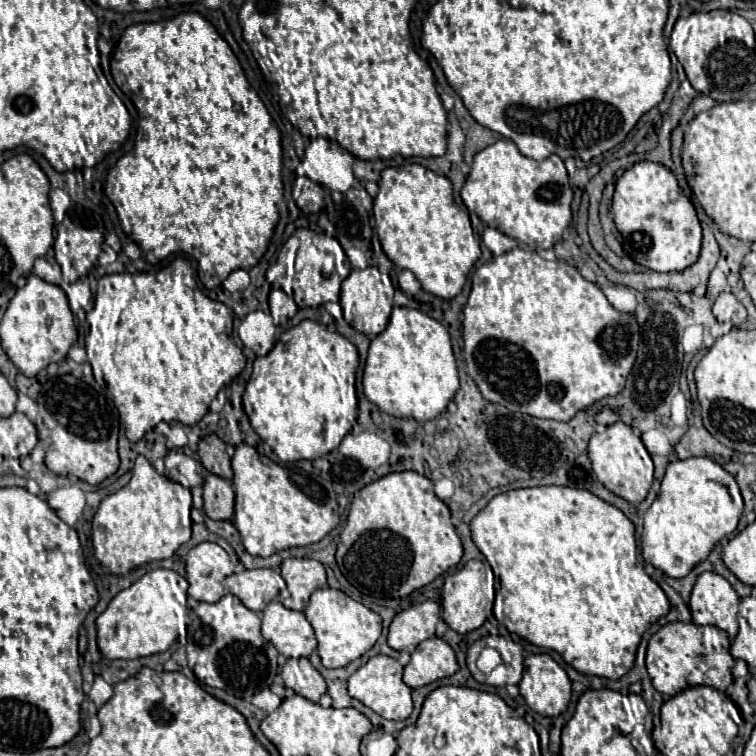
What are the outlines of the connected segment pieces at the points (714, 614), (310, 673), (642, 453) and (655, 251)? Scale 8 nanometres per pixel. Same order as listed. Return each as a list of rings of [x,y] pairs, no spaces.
[[[703,572],[697,578],[689,600],[695,624],[717,626],[733,640],[737,636],[737,606],[739,596],[725,578],[715,572]]]
[[[291,658],[281,670],[283,684],[297,694],[305,696],[311,702],[319,702],[319,698],[327,692],[327,684],[323,676],[311,666],[309,658]]]
[[[615,422],[607,426],[605,432],[593,434],[589,440],[589,458],[597,478],[605,488],[625,498],[627,502],[643,502],[651,484],[653,484],[653,460],[641,442],[641,438],[633,432],[631,426],[623,422]]]
[[[637,162],[617,180],[613,220],[627,256],[655,272],[681,272],[699,260],[701,224],[695,208],[681,194],[677,178],[661,164]]]

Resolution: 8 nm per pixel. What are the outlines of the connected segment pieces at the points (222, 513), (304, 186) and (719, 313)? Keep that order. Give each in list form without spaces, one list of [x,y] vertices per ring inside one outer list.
[[[209,474],[203,482],[203,512],[213,520],[231,520],[233,516],[233,486],[221,476]]]
[[[307,176],[296,178],[292,187],[292,197],[301,211],[306,214],[319,213],[325,206],[325,190]]]
[[[731,292],[719,294],[719,298],[713,304],[713,314],[719,322],[729,324],[733,328],[743,326],[743,322],[747,320],[747,312],[745,312],[743,304],[737,302],[737,298]]]

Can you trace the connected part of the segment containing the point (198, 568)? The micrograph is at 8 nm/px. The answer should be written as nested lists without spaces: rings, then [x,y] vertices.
[[[203,542],[187,554],[189,596],[199,602],[217,602],[225,594],[223,580],[233,574],[229,554],[215,542]]]

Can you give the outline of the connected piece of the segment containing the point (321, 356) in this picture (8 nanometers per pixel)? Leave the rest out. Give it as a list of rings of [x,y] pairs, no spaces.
[[[303,320],[295,328],[283,332],[273,350],[267,356],[259,356],[255,360],[253,374],[243,394],[243,410],[247,412],[253,430],[275,450],[281,462],[319,458],[339,448],[345,434],[351,432],[351,422],[357,418],[357,366],[357,348],[345,336],[329,332],[325,326],[313,320]]]

